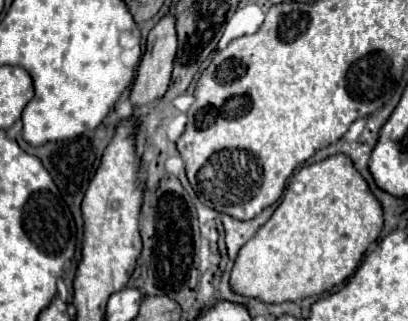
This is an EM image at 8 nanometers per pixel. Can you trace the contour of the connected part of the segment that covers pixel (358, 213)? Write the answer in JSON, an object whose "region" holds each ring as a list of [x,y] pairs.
{"region":[[[345,154],[325,158],[317,164],[303,166],[297,174],[291,176],[285,196],[267,224],[239,250],[233,272],[231,272],[231,290],[241,296],[261,300],[265,304],[297,302],[309,296],[329,292],[333,286],[345,282],[355,268],[359,266],[365,250],[377,240],[383,228],[383,210],[377,198],[371,194],[363,176],[355,170],[353,162]]]}

